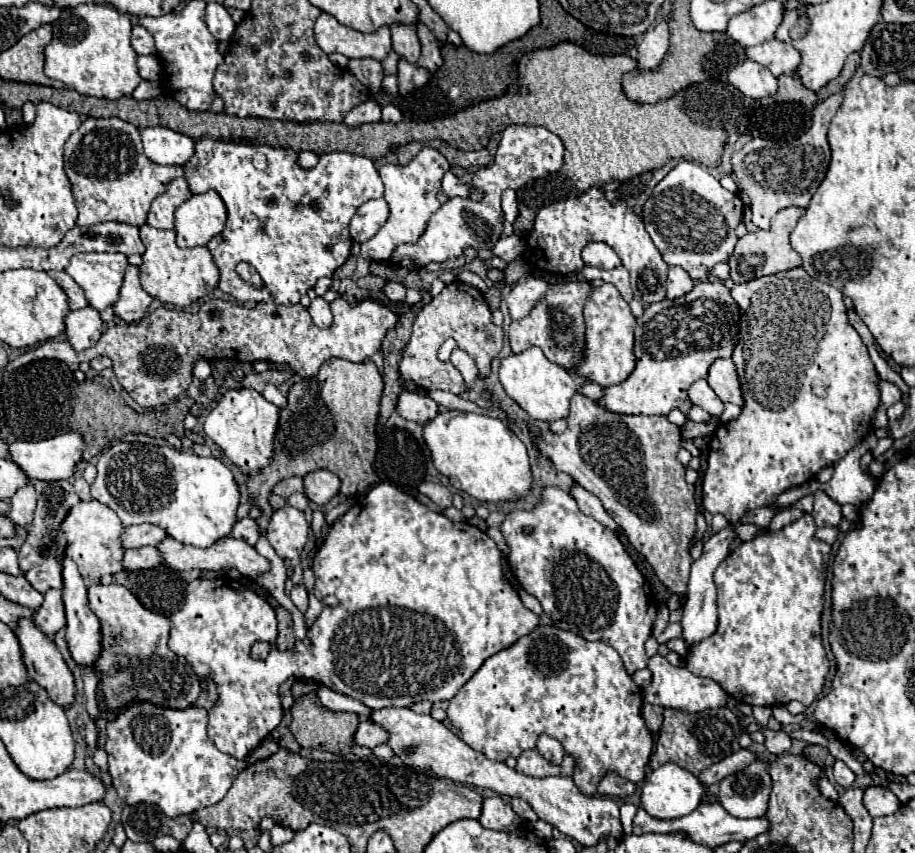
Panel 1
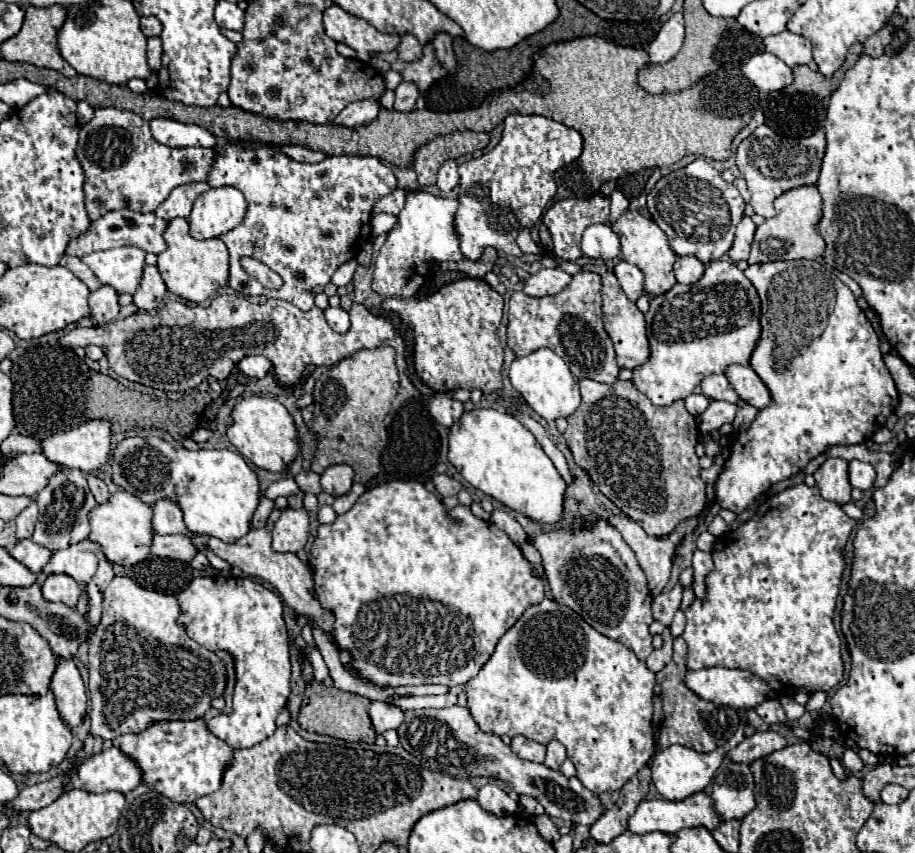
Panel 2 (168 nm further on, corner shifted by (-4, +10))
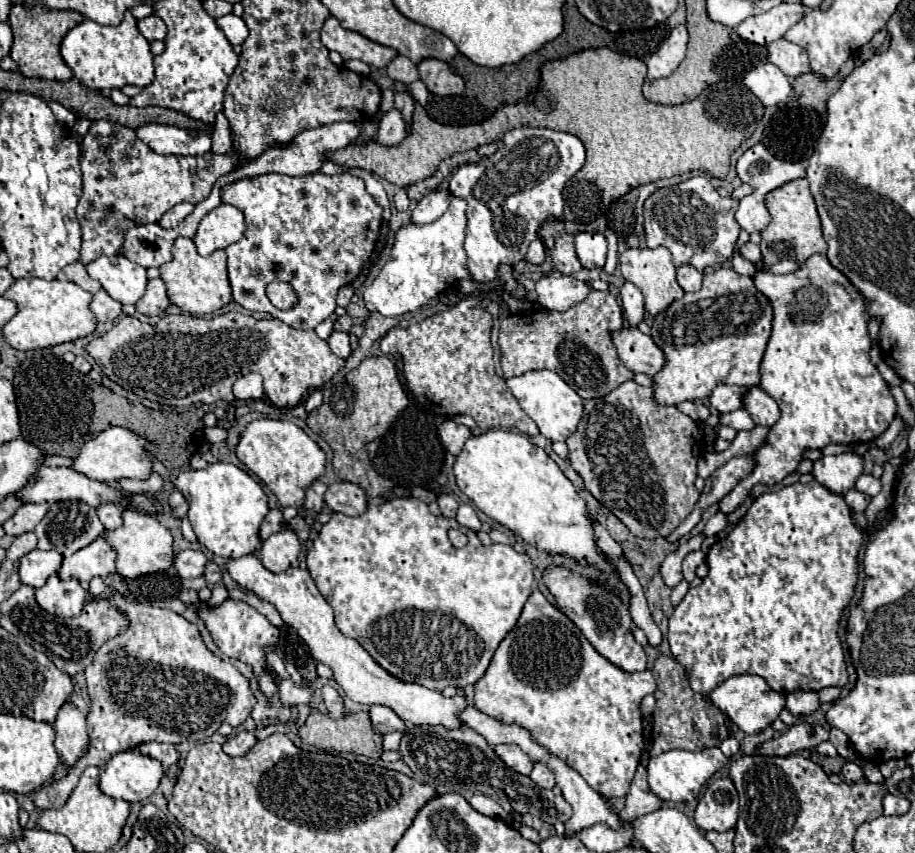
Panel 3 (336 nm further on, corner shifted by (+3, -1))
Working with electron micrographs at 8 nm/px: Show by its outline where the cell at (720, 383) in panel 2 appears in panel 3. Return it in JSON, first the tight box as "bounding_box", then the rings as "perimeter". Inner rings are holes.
{"bounding_box":[711,385,749,413],"perimeter":[[[717,385],[711,393],[711,405],[719,413],[729,413],[735,409],[743,407],[743,397],[749,391],[749,387],[739,387],[739,385]]]}

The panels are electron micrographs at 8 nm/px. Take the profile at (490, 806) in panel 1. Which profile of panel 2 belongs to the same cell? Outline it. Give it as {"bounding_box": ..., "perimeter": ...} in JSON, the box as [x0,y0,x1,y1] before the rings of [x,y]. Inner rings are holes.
{"bounding_box":[478,784,518,816],"perimeter":[[[486,784],[478,790],[478,804],[494,814],[494,816],[512,816],[518,810],[518,802],[512,800],[500,786],[496,784]]]}

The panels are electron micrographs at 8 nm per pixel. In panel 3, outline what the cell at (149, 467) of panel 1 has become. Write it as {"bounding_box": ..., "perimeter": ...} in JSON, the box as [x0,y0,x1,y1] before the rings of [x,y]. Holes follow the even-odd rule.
{"bounding_box":[175,463,269,559],"perimeter":[[[213,463],[201,471],[179,473],[175,487],[187,497],[195,535],[211,553],[223,559],[239,559],[259,551],[259,525],[269,513],[269,499],[251,475],[231,463]]]}

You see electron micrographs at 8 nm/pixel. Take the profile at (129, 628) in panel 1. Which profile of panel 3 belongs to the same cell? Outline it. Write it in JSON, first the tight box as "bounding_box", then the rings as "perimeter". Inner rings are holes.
{"bounding_box":[35,595,257,809],"perimeter":[[[119,595],[109,601],[129,615],[131,625],[125,633],[109,639],[85,669],[91,697],[91,713],[87,717],[91,745],[61,781],[53,781],[35,793],[39,809],[63,807],[79,775],[89,765],[103,767],[115,753],[129,751],[141,743],[205,741],[217,733],[223,721],[237,729],[257,701],[239,669],[207,649],[197,625],[169,609],[127,603]]]}

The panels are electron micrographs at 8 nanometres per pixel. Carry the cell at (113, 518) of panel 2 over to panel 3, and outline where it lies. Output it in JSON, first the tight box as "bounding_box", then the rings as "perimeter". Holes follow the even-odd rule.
{"bounding_box":[103,509,175,577],"perimeter":[[[123,509],[123,521],[125,521],[123,527],[103,533],[103,537],[117,551],[117,573],[121,573],[123,577],[139,577],[139,575],[169,571],[175,559],[171,533],[151,515],[141,515],[131,509]]]}

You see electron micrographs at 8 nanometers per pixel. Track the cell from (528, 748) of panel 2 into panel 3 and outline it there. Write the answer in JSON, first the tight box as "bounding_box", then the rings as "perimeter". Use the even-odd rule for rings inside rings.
{"bounding_box":[493,745,533,775],"perimeter":[[[495,745],[493,751],[503,759],[503,763],[511,769],[515,769],[521,775],[529,775],[533,769],[533,761],[523,753],[517,745]]]}

